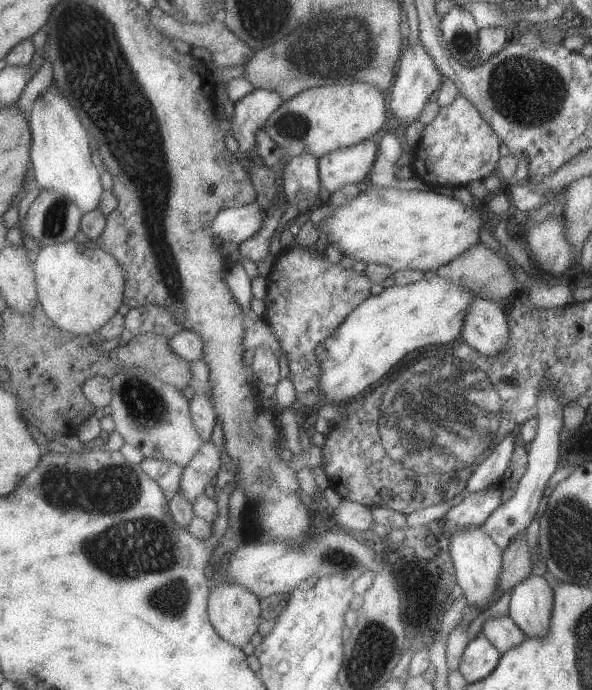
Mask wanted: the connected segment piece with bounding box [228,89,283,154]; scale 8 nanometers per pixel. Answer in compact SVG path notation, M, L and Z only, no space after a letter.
M254 89L237 102L233 102L233 113L228 126L241 153L250 153L250 149L256 144L256 131L264 128L265 120L282 103L279 94L263 89Z

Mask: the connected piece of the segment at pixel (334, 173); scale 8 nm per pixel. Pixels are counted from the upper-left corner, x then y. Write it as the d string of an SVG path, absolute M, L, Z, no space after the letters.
M365 138L354 146L339 146L318 159L320 185L330 194L347 184L363 186L375 161L377 147Z

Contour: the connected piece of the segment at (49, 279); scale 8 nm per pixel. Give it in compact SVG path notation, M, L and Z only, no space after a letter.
M69 240L62 244L45 246L37 252L32 270L38 304L57 328L73 335L87 336L98 331L117 313L123 299L123 274L112 256L100 250L93 240L83 244Z

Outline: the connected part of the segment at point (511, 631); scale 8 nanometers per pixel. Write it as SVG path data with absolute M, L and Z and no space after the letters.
M509 616L489 617L481 625L481 635L491 642L500 656L513 646L519 646L519 642L523 642L525 638Z

